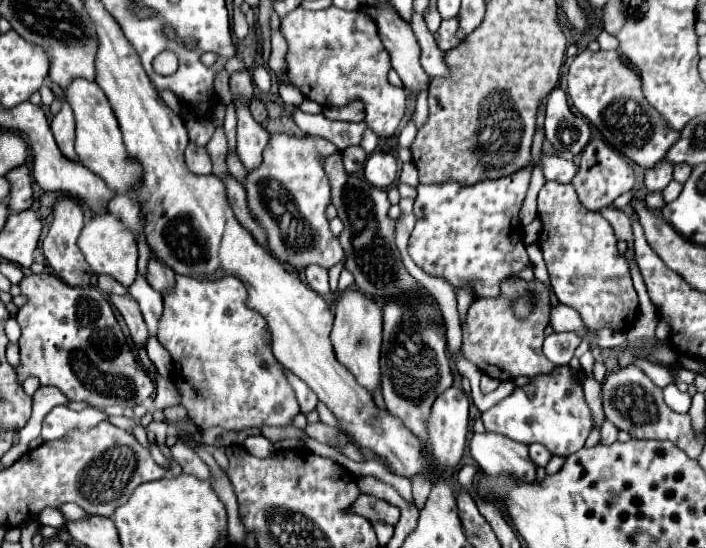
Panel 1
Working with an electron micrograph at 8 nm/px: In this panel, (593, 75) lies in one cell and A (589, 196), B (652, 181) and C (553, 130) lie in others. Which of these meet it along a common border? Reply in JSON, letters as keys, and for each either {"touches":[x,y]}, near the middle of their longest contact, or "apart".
{"A":{"touches":[618,151]},"B":{"touches":[654,165]},"C":{"touches":[574,109]}}

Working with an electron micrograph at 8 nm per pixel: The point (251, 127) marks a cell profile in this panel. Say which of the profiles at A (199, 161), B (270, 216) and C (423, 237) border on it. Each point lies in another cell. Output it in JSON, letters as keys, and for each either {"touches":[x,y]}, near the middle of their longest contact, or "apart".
{"A":"apart","B":{"touches":[262,153]},"C":"apart"}

